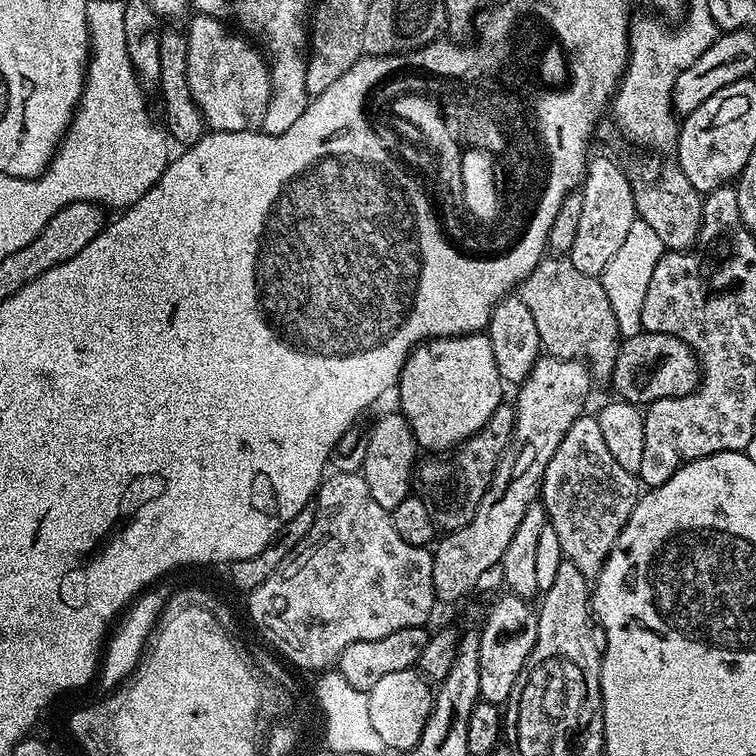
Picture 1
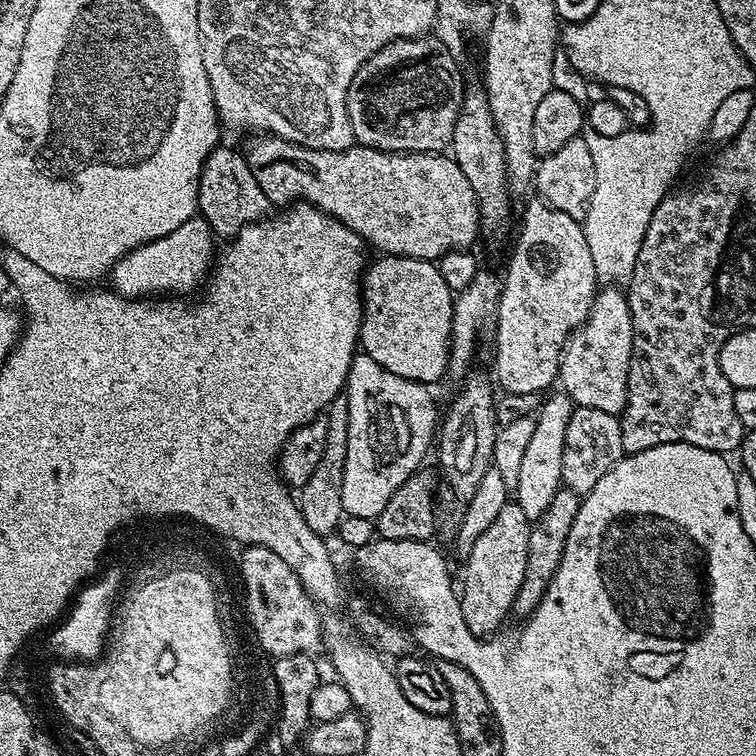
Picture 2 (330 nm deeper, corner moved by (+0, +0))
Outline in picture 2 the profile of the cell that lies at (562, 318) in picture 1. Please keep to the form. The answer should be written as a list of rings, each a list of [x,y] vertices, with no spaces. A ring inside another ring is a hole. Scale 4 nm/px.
[[[275,134],[261,137],[249,146],[246,159],[269,205],[291,206],[307,201],[341,220],[380,254],[436,262],[448,252],[473,247],[476,232],[478,236],[474,186],[451,155],[383,152],[363,146],[335,152],[307,148]]]

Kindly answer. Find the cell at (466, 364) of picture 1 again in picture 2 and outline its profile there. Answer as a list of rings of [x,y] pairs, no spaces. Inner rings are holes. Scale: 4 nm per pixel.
[[[387,254],[381,255],[376,259],[380,260],[374,261],[373,264],[371,261],[362,276],[364,317],[360,323],[359,347],[362,349],[363,355],[374,358],[374,362],[378,362],[378,366],[390,370],[390,374],[398,374],[407,380],[416,380],[419,384],[435,385],[435,380],[442,379],[448,372],[448,350],[452,339],[452,306],[454,303],[454,293],[452,289],[446,286],[439,267],[431,260],[419,260],[418,258],[410,258],[409,256],[390,256]]]

